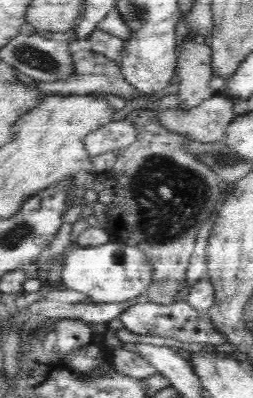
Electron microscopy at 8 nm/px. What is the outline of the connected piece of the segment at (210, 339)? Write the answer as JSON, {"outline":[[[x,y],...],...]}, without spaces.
{"outline":[[[176,301],[172,304],[141,302],[132,305],[120,316],[124,328],[134,334],[178,340],[182,342],[182,346],[185,343],[188,345],[198,343],[204,347],[222,347],[222,345],[230,343],[226,337],[223,337],[222,333],[214,328],[208,309],[196,310],[185,301]]]}

